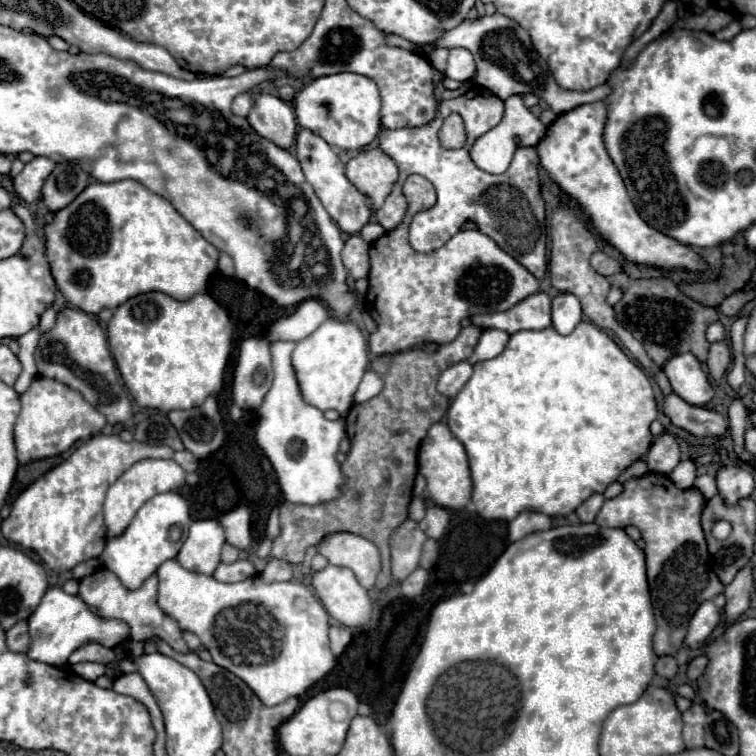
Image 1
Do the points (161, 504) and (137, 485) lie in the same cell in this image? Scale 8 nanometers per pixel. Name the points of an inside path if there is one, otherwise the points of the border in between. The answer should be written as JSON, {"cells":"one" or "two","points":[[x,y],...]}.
{"cells":"two","points":[[108,538],[119,537],[127,529],[137,510],[153,496],[156,496],[158,493],[181,490]]}

